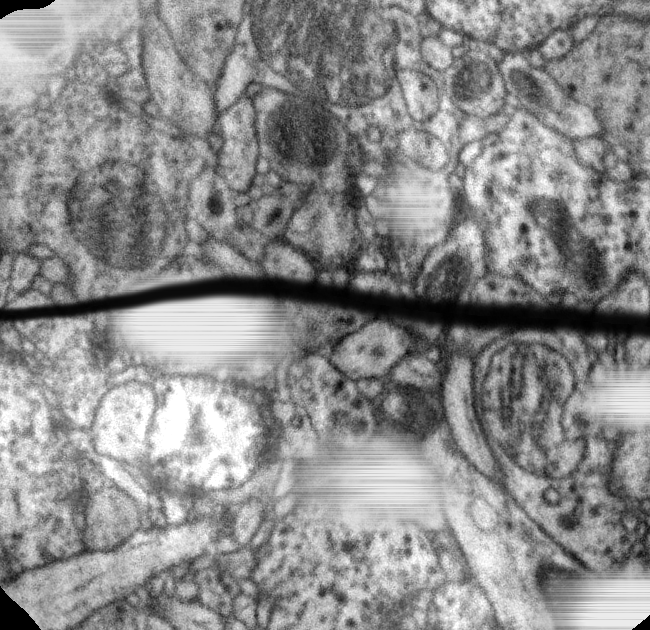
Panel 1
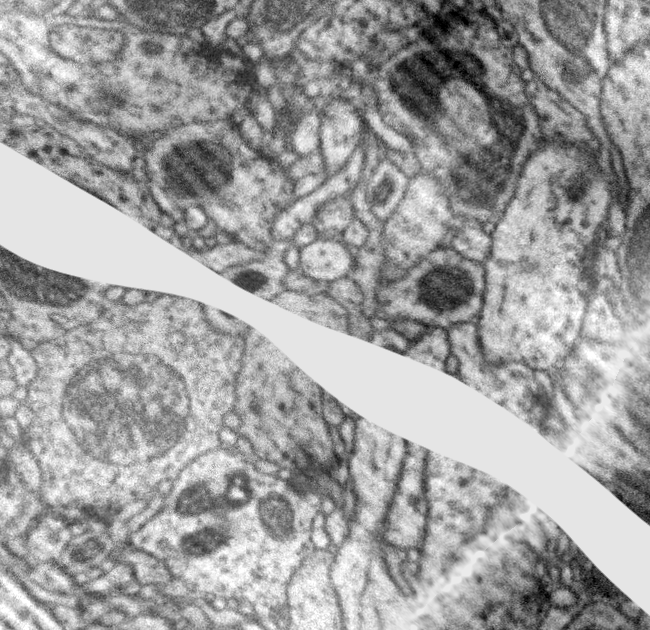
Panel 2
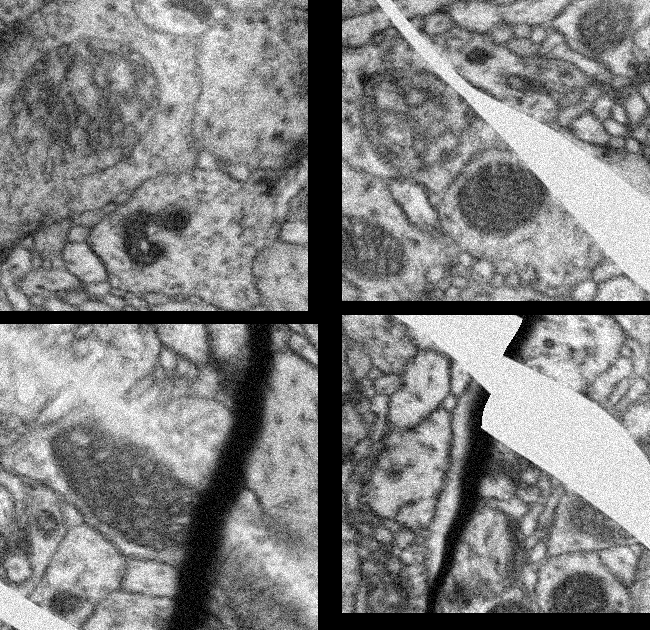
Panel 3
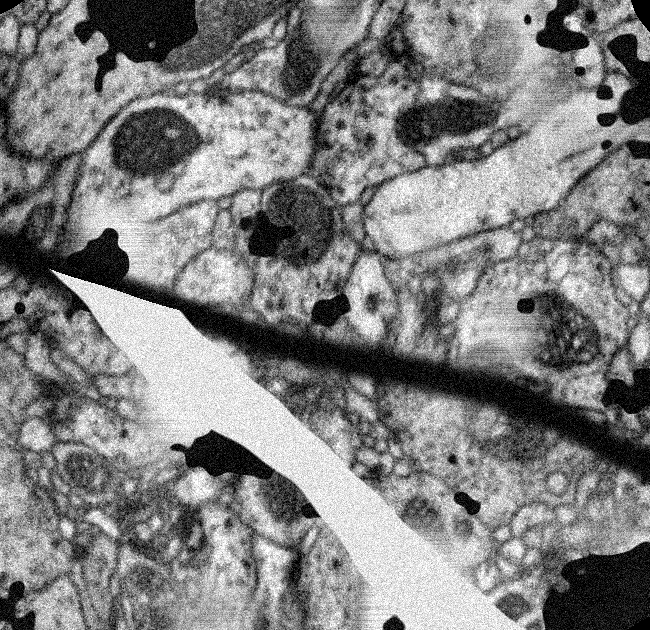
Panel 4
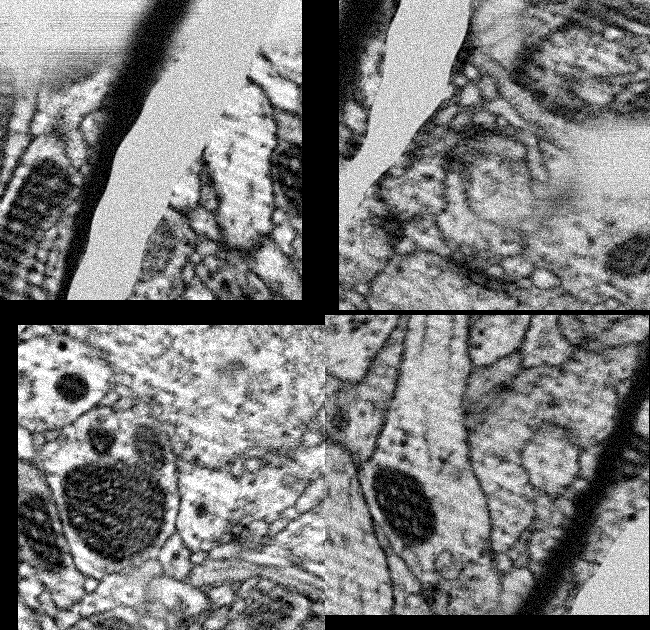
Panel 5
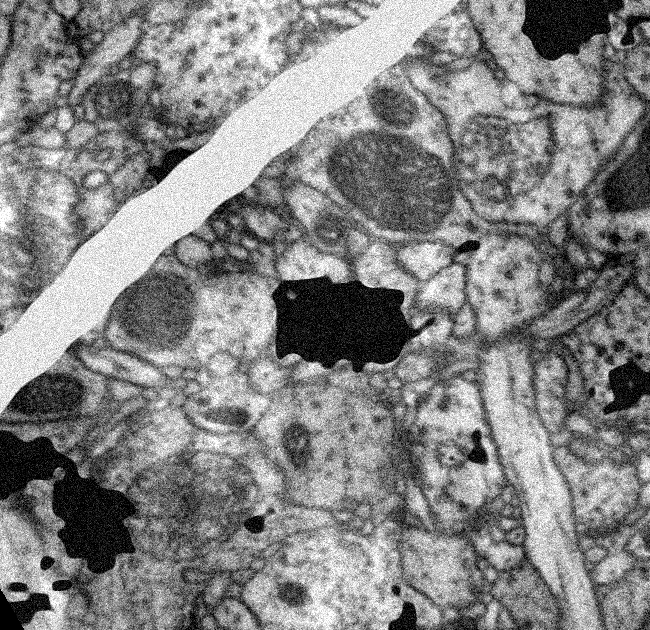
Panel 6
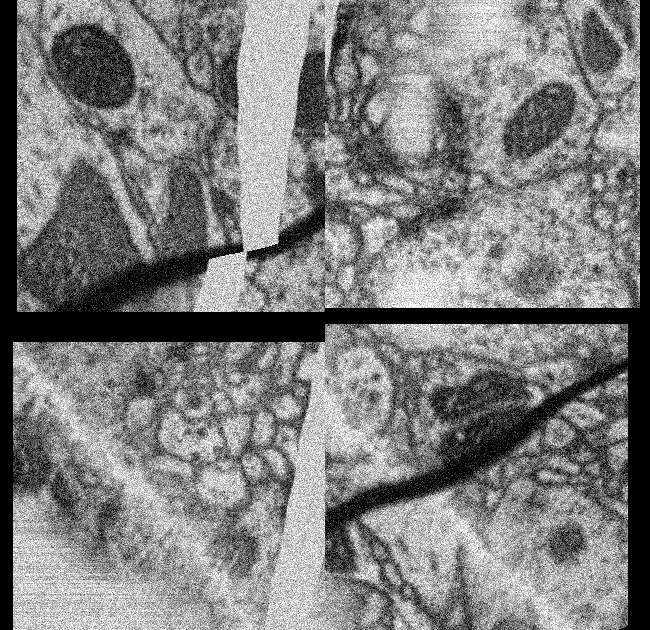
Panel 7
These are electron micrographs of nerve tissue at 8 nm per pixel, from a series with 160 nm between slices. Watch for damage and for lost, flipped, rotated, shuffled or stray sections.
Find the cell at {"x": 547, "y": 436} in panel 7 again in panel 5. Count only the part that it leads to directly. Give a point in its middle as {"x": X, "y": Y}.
{"x": 132, "y": 588}

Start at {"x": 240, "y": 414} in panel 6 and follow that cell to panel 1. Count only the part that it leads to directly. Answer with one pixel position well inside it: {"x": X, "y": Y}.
{"x": 210, "y": 201}

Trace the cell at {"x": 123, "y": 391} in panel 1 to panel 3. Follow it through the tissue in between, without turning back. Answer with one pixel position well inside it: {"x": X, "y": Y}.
{"x": 293, "y": 278}

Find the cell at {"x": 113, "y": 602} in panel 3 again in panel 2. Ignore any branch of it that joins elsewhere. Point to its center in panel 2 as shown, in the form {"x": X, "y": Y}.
{"x": 443, "y": 290}

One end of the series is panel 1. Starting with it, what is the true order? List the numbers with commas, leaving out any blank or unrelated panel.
1, 6, 3, 2, 4, 7, 5

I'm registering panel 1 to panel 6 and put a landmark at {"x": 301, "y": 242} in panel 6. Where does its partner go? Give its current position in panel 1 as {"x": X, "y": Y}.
{"x": 414, "y": 278}

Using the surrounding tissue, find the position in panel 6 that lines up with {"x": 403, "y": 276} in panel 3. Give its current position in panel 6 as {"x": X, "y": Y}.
{"x": 107, "y": 403}

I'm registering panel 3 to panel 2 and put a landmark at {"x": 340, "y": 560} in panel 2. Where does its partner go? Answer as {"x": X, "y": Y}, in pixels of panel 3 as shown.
{"x": 351, "y": 546}

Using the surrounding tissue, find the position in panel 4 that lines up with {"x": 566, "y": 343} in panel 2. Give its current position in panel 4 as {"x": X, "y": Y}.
{"x": 293, "y": 87}

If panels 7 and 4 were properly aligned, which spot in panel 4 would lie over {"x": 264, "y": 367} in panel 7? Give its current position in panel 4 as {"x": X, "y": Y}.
{"x": 125, "y": 530}

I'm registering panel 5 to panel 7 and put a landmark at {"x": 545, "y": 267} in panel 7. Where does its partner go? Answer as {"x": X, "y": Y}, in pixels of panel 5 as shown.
{"x": 248, "y": 414}

